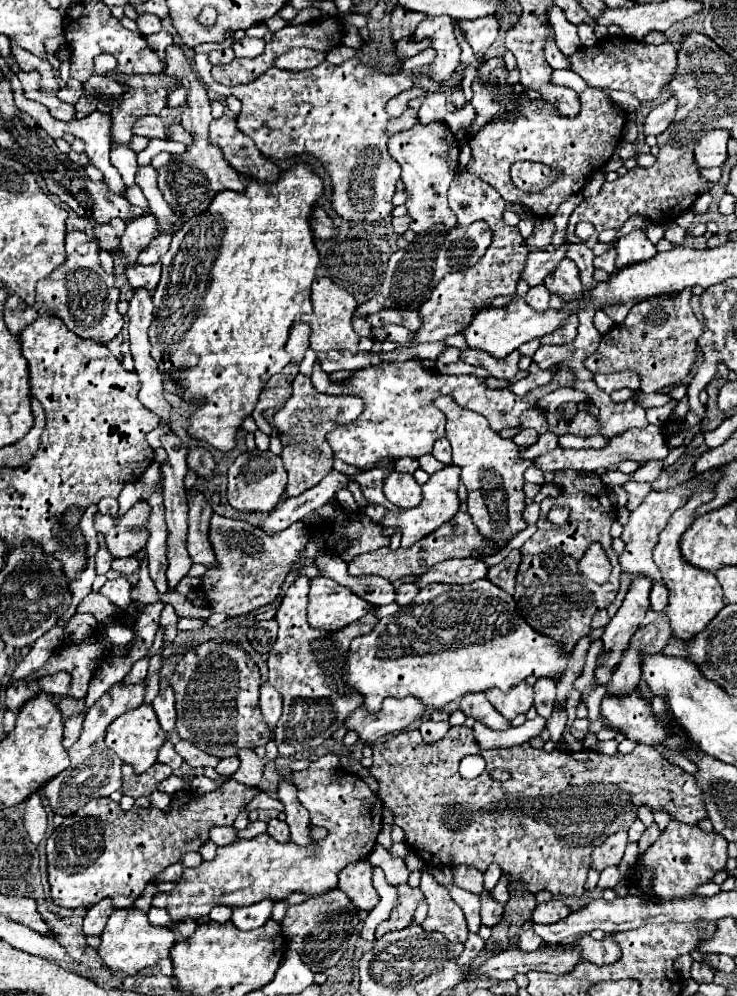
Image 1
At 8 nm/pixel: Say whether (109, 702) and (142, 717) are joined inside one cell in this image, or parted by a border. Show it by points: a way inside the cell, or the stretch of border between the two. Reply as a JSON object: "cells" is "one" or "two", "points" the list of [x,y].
{"cells":"two","points":[[122,763],[121,758],[105,744],[106,731],[109,724],[115,721],[115,718],[129,710],[137,709],[144,703]]}

